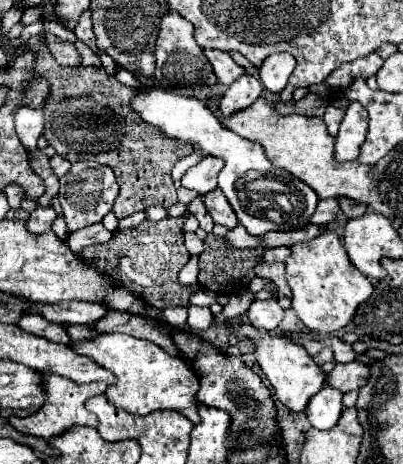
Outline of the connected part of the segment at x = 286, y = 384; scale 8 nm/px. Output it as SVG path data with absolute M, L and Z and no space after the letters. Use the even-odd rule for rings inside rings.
M241 325L239 333L249 337L255 343L257 363L263 375L267 377L267 381L271 383L275 397L291 411L305 411L309 399L325 387L327 383L325 371L313 361L313 357L301 345L291 343L287 337L275 337L263 329L255 329L253 325Z

